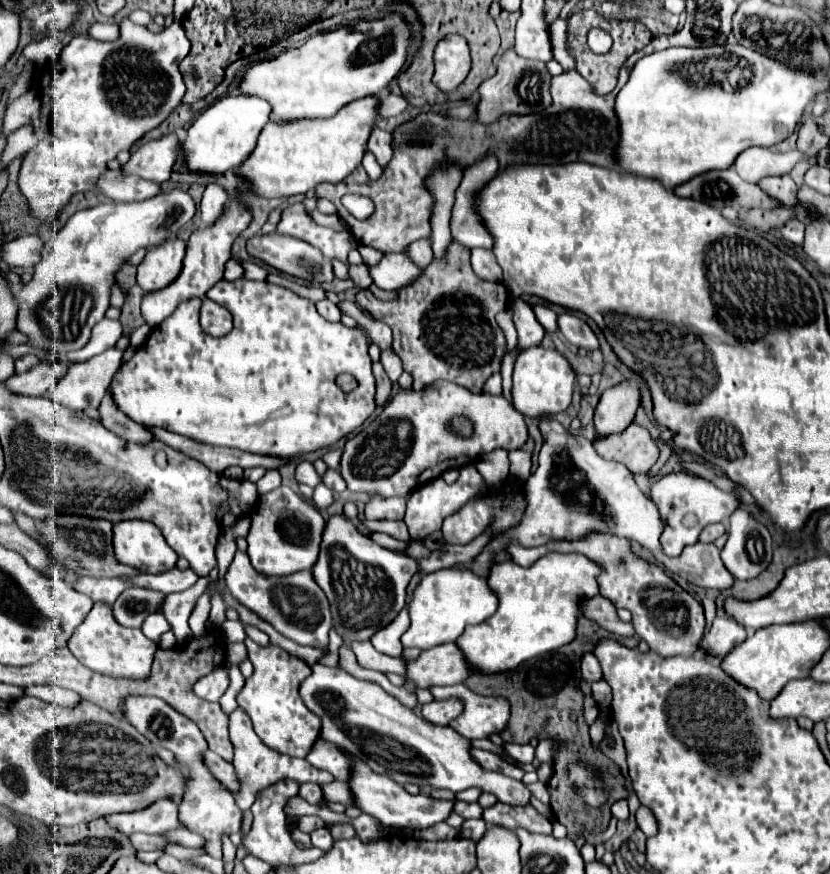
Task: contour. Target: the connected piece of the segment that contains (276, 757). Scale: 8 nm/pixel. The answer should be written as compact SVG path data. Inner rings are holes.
M240 706L230 714L230 740L232 740L232 744L234 744L234 757L236 757L232 762L234 770L236 770L234 774L236 774L238 782L240 782L240 790L234 792L232 796L234 796L234 800L236 800L236 806L238 806L242 812L250 810L250 806L252 806L256 794L258 794L262 788L274 784L276 780L292 778L292 780L296 780L296 782L300 782L300 784L304 784L304 782L324 784L324 782L332 782L332 780L334 780L334 776L332 776L330 772L320 770L320 768L312 766L310 762L306 762L306 760L302 760L302 758L284 756L284 754L278 754L278 752L274 752L272 748L260 744L260 738L256 736L256 732L254 732L254 728L252 728L252 720L248 718L248 714L246 714Z

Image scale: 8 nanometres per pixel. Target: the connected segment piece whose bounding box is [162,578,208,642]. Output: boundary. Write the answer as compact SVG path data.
M200 578L192 588L166 596L166 600L162 604L162 614L166 616L168 624L172 626L172 632L174 632L178 642L186 642L186 638L192 638L188 618L196 606L198 596L204 592L206 586L208 586L208 582Z

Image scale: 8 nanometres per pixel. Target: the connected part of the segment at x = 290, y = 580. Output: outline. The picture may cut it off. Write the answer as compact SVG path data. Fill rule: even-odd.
M236 552L228 572L226 572L226 584L230 594L248 610L258 614L262 620L270 622L282 636L302 644L302 646L316 646L326 648L328 646L328 632L332 628L332 616L328 608L328 600L320 586L314 582L312 572L296 572L286 578L266 578L260 576L252 564L248 564L248 556L244 552Z

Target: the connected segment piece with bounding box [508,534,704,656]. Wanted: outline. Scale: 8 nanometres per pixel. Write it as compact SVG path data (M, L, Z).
M592 534L576 542L556 540L536 548L524 548L512 542L508 546L508 552L512 554L512 560L520 566L530 566L540 556L550 552L578 552L594 560L602 568L602 572L596 578L600 594L608 598L616 608L626 608L632 612L632 624L636 628L636 634L648 642L650 650L654 650L660 656L692 656L698 650L698 640L704 632L702 604L694 596L690 596L678 582L674 582L660 566L636 556L626 538Z

